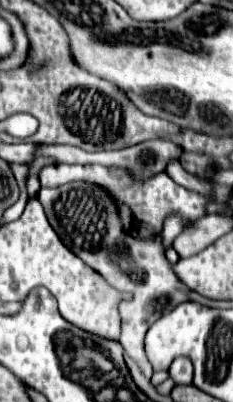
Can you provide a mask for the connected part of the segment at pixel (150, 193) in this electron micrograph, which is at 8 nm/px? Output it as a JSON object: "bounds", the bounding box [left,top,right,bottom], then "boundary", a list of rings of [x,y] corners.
{"bounds":[40,165,208,237],"boundary":[[[48,165],[42,167],[40,173],[40,183],[42,187],[58,187],[62,183],[70,183],[70,181],[88,181],[88,183],[98,183],[100,187],[106,187],[106,191],[110,191],[110,195],[114,195],[114,199],[118,199],[118,207],[120,207],[120,215],[124,217],[126,213],[132,215],[132,223],[130,223],[130,233],[136,237],[150,237],[152,233],[158,233],[162,229],[162,223],[166,219],[166,211],[182,211],[182,215],[186,215],[186,225],[192,225],[194,219],[202,217],[206,213],[206,203],[208,199],[192,193],[188,189],[184,189],[182,185],[176,185],[166,173],[156,175],[154,179],[148,179],[144,183],[134,183],[134,179],[130,179],[130,175],[126,175],[126,171],[118,171],[116,167],[102,167],[102,165]]]}

